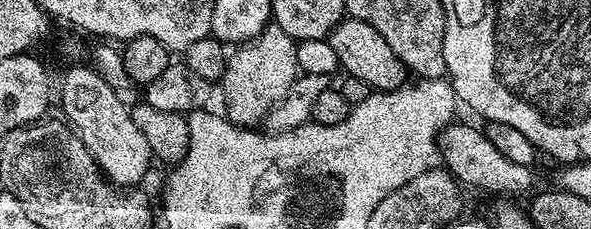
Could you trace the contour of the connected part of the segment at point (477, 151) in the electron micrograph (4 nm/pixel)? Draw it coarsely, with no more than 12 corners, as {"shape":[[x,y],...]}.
{"shape":[[452,122],[439,136],[444,170],[501,197],[532,192],[484,130]]}

